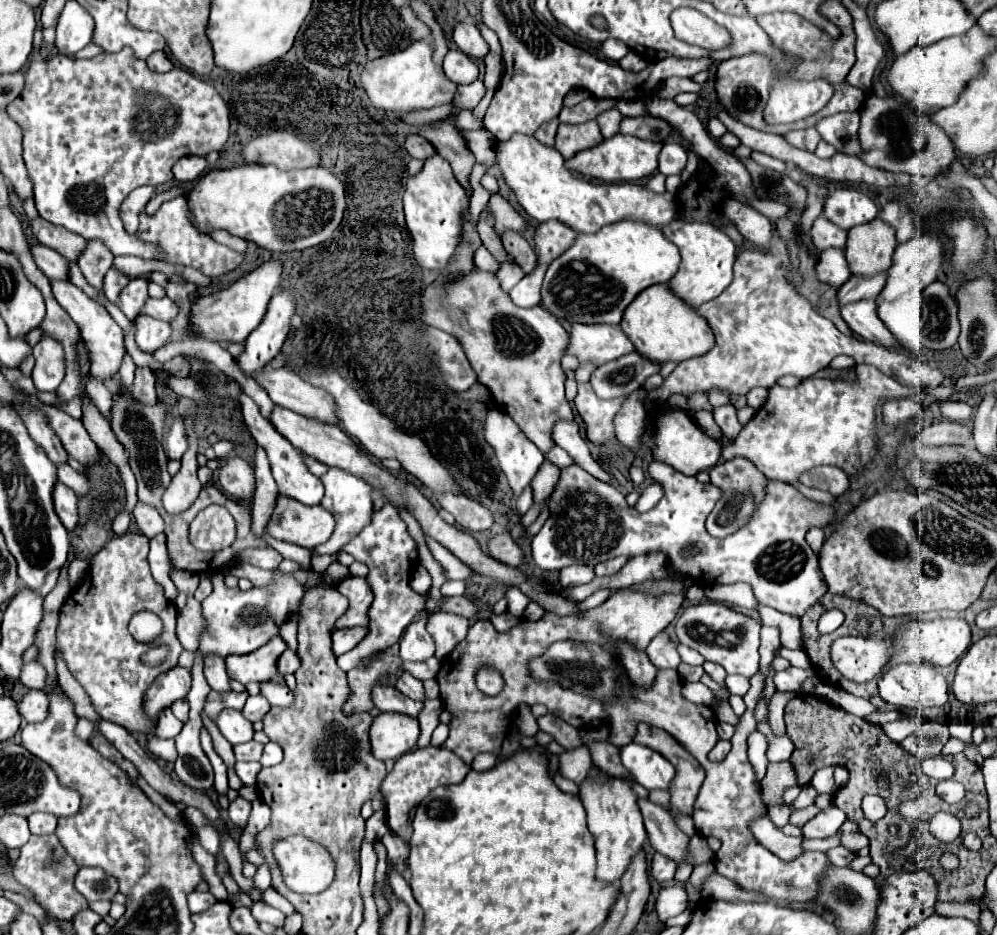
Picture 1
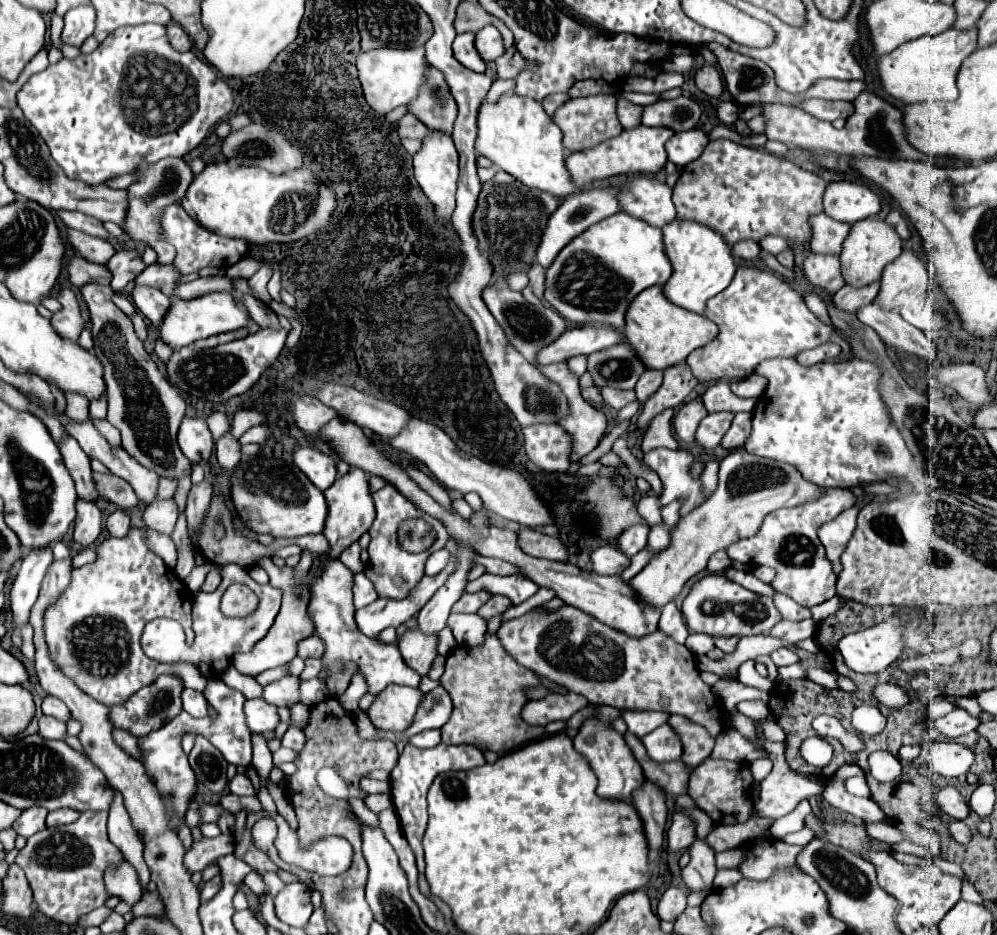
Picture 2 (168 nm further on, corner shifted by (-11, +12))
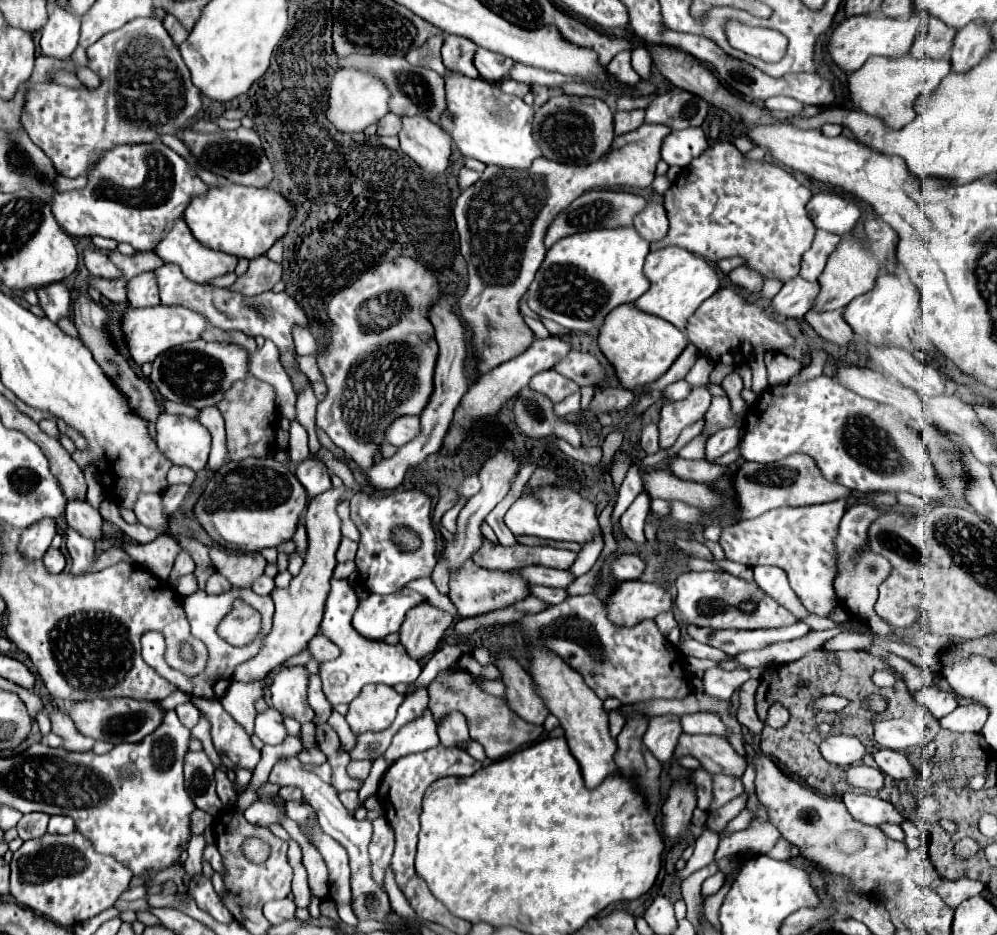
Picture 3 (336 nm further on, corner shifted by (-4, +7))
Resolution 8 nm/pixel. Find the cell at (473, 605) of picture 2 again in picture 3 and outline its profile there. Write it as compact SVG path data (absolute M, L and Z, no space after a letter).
M471 559L465 561L453 575L451 575L451 591L449 599L457 607L457 613L461 617L477 617L485 615L497 609L505 609L529 595L529 581L517 571L497 571L497 569L485 569L475 565Z

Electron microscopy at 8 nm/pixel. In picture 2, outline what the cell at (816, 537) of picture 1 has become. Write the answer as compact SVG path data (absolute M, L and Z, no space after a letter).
M852 506L848 510L844 510L838 518L834 518L832 522L826 522L818 528L818 538L826 548L828 560L834 566L834 572L840 572L840 554L844 552L852 532L856 530L856 516L858 516L858 508Z

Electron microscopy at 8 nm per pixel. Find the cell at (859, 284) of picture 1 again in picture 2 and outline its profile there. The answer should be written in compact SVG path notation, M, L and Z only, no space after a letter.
M872 282L868 286L862 288L854 288L854 286L844 286L834 294L834 302L848 312L856 312L860 306L868 304L872 298L876 298L880 292L880 282Z

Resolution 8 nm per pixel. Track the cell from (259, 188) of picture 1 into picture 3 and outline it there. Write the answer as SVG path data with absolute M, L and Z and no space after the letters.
M235 183L211 187L205 197L193 199L189 209L185 209L185 223L201 245L247 261L265 255L267 249L287 233L289 217L293 217L293 207L279 193Z

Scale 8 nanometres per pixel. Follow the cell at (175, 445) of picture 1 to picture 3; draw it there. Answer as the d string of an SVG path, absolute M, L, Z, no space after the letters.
M159 413L155 427L159 451L175 465L187 465L193 471L207 467L211 435L205 425L185 415Z

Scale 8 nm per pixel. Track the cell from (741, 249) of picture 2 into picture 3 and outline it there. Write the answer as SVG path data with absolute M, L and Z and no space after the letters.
M737 267L737 269L733 269L733 271L729 273L729 279L731 279L735 285L747 289L749 293L759 293L761 287L763 287L763 277L757 275L755 271L747 269L747 267Z

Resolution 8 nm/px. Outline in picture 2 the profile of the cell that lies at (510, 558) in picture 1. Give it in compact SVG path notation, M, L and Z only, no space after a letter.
M522 528L518 530L518 546L534 558L546 558L546 560L558 560L564 562L568 558L566 546L552 536L546 536L540 530L534 528Z

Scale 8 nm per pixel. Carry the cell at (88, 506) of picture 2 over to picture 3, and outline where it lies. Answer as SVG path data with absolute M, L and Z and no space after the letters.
M67 529L65 537L67 537L67 551L73 559L71 575L75 577L85 575L95 561L95 543L89 541L87 537L81 537L79 533L73 533L73 529Z

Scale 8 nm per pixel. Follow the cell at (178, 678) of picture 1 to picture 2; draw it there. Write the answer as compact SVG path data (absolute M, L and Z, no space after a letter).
M160 676L154 684L142 688L140 692L136 692L136 696L132 696L132 700L128 700L128 704L120 704L120 706L112 708L114 728L124 728L124 730L132 732L134 736L146 736L146 734L158 730L168 720L172 720L176 714L180 714L180 710L182 710L182 702L180 702L182 690L184 690L182 678L178 678L178 676Z

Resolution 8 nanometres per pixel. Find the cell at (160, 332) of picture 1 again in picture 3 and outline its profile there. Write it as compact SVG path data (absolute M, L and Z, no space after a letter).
M153 271L139 273L129 281L129 303L133 307L155 307L159 305L157 279Z

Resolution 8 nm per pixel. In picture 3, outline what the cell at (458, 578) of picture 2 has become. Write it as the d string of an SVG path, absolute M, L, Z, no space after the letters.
M497 449L497 453L493 453L483 465L481 465L481 471L479 471L479 479L483 483L483 489L471 497L465 507L461 509L461 515L459 515L459 533L455 535L457 541L447 541L445 543L445 555L449 559L449 571L455 571L459 569L461 563L465 563L467 559L471 559L471 555L475 553L475 549L481 545L481 523L485 521L485 517L491 513L491 509L509 493L509 487L515 479L519 471L519 459L515 453L511 453L509 449Z

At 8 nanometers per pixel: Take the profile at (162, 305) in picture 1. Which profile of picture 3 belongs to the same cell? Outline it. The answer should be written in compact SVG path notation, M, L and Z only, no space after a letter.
M263 255L249 262L245 275L239 277L237 283L233 285L233 291L253 297L253 295L271 291L273 285L281 280L281 276L282 265L271 261L267 255Z

